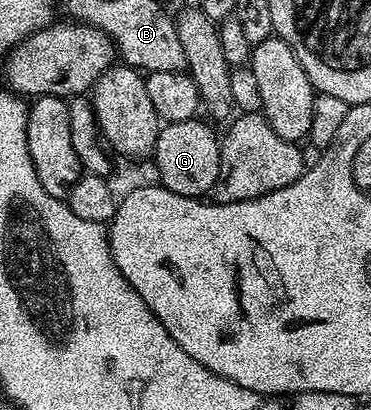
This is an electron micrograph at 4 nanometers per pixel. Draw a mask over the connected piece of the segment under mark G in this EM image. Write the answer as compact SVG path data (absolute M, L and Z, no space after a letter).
M201 118L165 124L157 133L156 160L163 187L180 196L204 197L212 193L219 178L221 146L218 133L213 133Z

